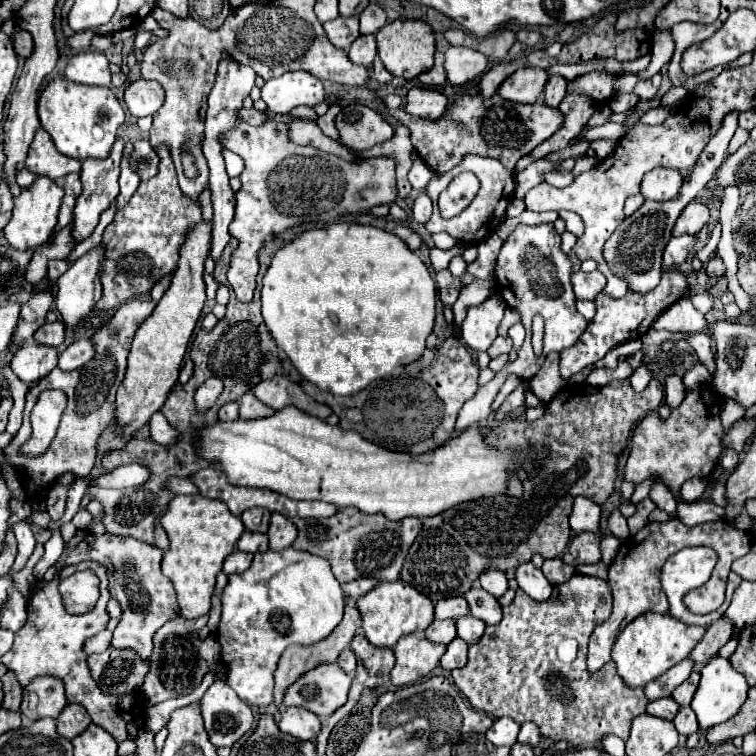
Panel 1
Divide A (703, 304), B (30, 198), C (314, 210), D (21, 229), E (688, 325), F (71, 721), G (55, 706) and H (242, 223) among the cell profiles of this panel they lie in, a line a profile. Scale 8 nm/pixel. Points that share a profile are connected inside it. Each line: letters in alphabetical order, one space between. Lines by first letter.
A
B D
C H
E
F
G

